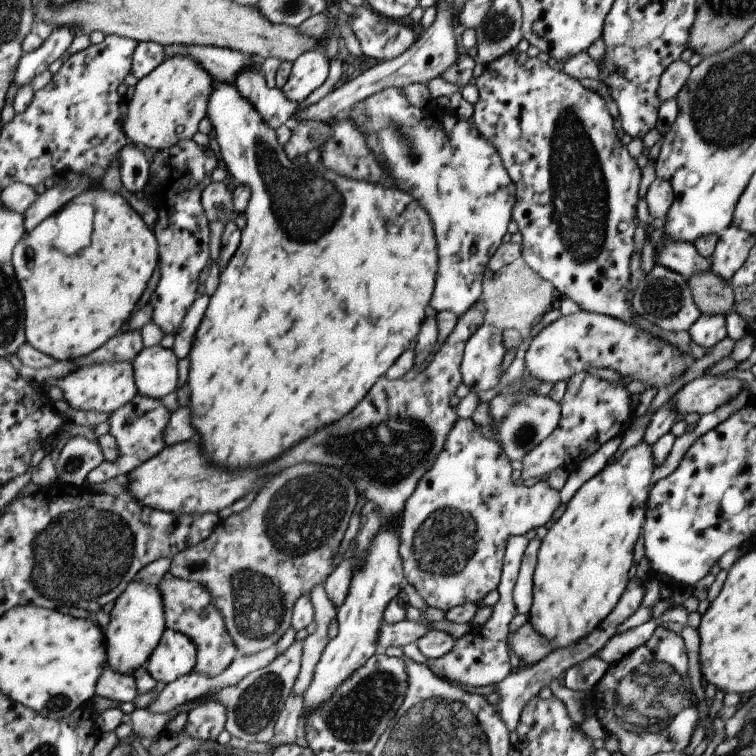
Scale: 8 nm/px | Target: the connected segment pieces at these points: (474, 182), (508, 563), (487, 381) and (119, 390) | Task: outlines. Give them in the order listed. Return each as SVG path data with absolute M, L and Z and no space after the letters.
M399 87L381 89L379 92L373 93L363 100L356 102L349 111L347 118L351 119L352 123L363 132L366 138L366 147L369 147L369 150L375 155L380 167L383 167L388 172L388 175L392 178L393 186L413 197L413 200L418 202L418 205L428 214L431 221L436 244L437 270L435 271L434 287L428 305L435 312L451 310L451 312L459 316L480 298L480 284L483 282L483 273L487 269L486 264L495 250L499 248L501 238L503 238L507 224L511 220L510 214L514 203L514 186L511 179L507 176L494 146L491 146L491 143L485 140L478 133L478 130L475 130L471 119L458 120L451 110L442 109L441 107L439 107L439 113L431 117L431 114L426 114L425 108L419 109L408 104Z
M510 536L502 558L500 581L497 585L498 600L492 606L489 618L480 626L471 627L458 638L453 638L454 643L449 652L436 659L427 659L425 666L436 676L451 683L465 684L471 688L481 688L488 684L496 685L503 680L512 669L509 666L506 640L507 628L511 618L515 616L516 608L512 599L512 588L514 587L521 559L524 555L528 541L521 536Z
M483 322L465 341L458 369L461 383L473 394L495 388L503 374L501 358L506 350L501 343L501 331Z
M130 362L99 363L73 369L68 375L45 381L49 386L55 385L61 390L62 399L73 411L95 411L112 413L135 395L132 366Z

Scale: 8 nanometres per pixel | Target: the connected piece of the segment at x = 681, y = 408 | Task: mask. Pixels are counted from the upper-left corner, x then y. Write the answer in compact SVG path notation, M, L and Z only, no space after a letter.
M702 375L681 386L667 401L676 414L705 414L729 401L743 382L737 379Z

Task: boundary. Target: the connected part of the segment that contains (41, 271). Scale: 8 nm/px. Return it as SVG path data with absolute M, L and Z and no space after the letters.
M89 189L71 198L73 204L90 204L93 207L91 246L83 254L65 256L55 254L51 240L57 234L54 215L44 218L34 229L25 231L13 247L10 263L24 300L24 337L35 350L56 361L71 361L85 356L100 347L129 319L131 310L158 263L158 244L154 233L145 226L141 217L119 193L103 189Z

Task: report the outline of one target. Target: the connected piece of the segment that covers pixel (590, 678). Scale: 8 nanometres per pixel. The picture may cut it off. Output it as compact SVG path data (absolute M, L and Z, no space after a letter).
M597 656L582 660L570 666L563 674L565 688L573 692L589 692L595 683L605 674L609 664Z

